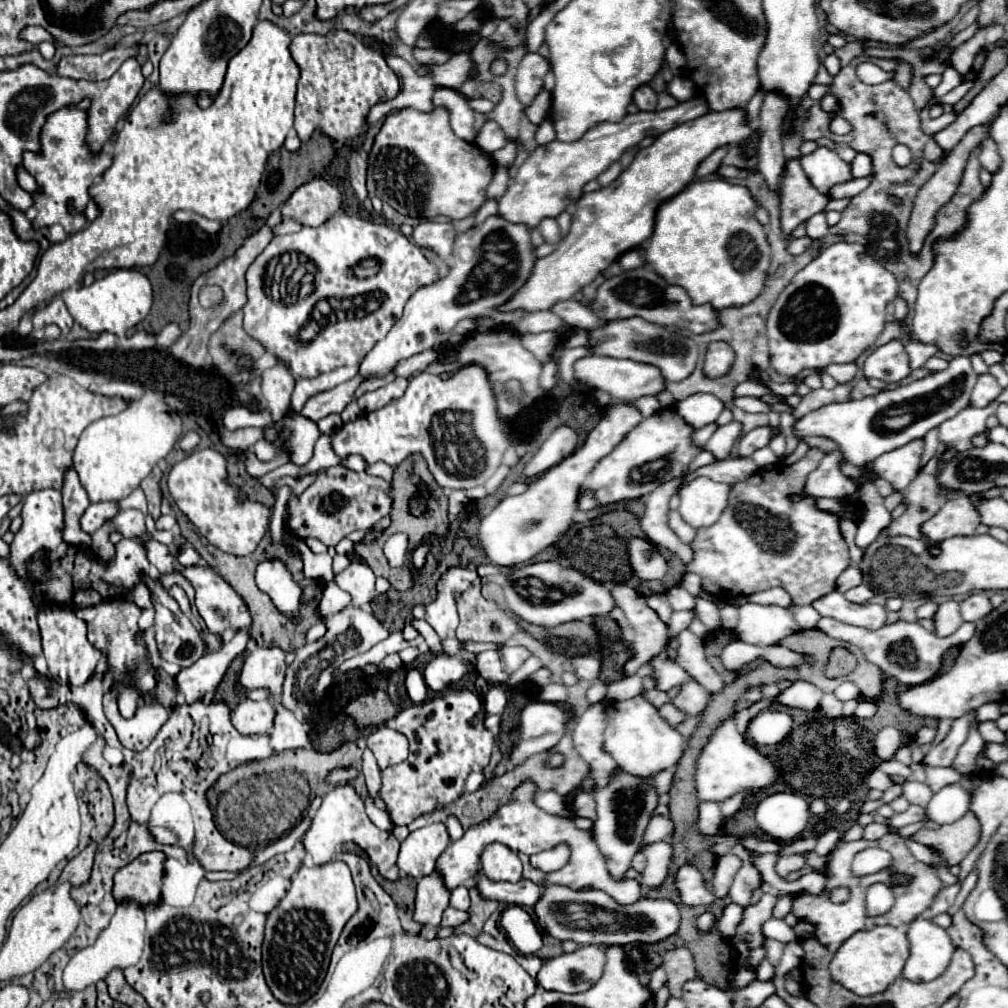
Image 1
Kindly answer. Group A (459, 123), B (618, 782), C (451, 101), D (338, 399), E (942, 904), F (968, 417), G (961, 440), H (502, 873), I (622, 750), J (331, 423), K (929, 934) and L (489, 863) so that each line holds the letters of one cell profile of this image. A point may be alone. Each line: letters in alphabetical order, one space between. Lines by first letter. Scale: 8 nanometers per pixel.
A C
B
D
E
F G
H L
I
J
K

